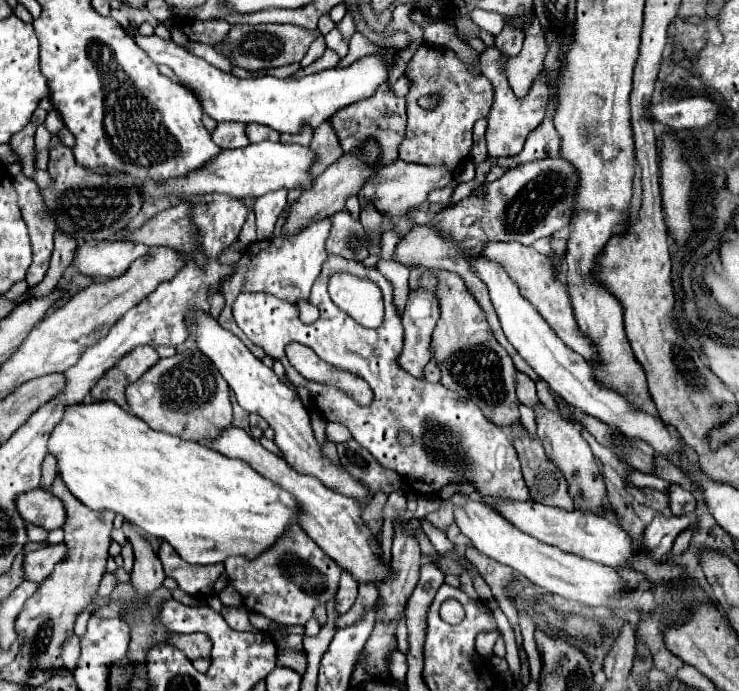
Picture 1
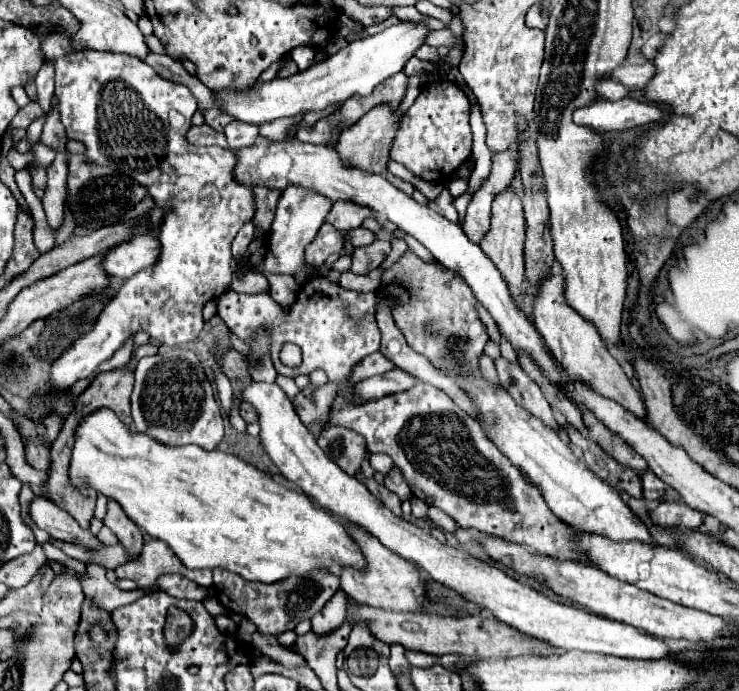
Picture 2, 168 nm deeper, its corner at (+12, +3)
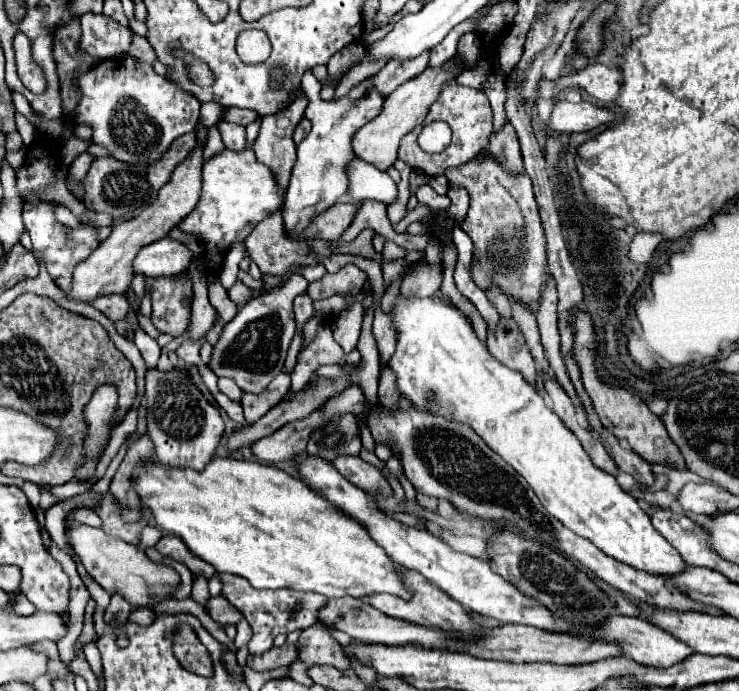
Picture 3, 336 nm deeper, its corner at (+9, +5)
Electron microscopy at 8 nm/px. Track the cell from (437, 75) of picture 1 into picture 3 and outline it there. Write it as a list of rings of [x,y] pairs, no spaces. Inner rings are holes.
[[[455,81],[447,83],[445,89],[441,91],[441,95],[437,97],[437,101],[431,105],[427,117],[425,117],[425,123],[415,127],[409,135],[405,135],[401,139],[401,145],[399,145],[399,159],[403,159],[407,165],[411,165],[413,169],[419,169],[419,171],[425,171],[425,175],[443,175],[445,169],[451,169],[451,167],[461,167],[465,165],[467,161],[471,161],[483,147],[489,145],[489,133],[493,131],[493,111],[489,107],[489,99],[485,97],[483,91],[475,91],[475,89],[469,89],[469,87],[461,87],[457,85]],[[431,121],[445,121],[449,123],[451,131],[453,131],[453,139],[451,139],[451,145],[441,151],[441,153],[425,153],[419,145],[417,145],[417,135],[421,133],[421,129],[431,123]]]

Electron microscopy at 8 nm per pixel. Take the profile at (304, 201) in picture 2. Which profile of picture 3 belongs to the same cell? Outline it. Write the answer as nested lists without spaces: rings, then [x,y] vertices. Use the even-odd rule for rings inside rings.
[[[307,71],[303,75],[303,91],[309,99],[305,117],[313,127],[309,135],[297,145],[297,161],[285,197],[287,205],[283,211],[283,221],[289,233],[303,231],[311,223],[311,215],[329,209],[347,191],[347,177],[343,175],[343,167],[351,163],[353,157],[357,157],[351,139],[365,123],[375,119],[383,107],[383,97],[375,91],[375,87],[371,87],[371,83],[367,83],[367,79],[355,85],[345,97],[323,101],[319,95],[321,83],[313,77],[311,71]]]

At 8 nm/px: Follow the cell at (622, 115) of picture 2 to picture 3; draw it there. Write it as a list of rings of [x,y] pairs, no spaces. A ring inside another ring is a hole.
[[[557,101],[551,117],[545,121],[545,129],[553,133],[577,133],[577,131],[589,131],[603,123],[611,123],[615,115],[607,109],[595,107],[591,103],[569,103],[569,101]]]

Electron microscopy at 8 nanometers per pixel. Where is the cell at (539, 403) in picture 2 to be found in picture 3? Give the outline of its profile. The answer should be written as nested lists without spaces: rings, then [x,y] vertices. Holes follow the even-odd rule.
[[[499,317],[495,329],[487,327],[487,347],[497,361],[517,369],[529,383],[535,385],[535,361],[527,351],[527,343],[519,331],[519,325],[511,317]]]

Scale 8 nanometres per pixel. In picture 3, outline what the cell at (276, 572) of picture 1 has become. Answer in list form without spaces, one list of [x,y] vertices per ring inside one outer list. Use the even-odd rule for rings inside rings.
[[[221,573],[219,575],[223,581],[223,597],[237,607],[243,617],[247,619],[247,623],[253,627],[253,639],[249,641],[247,649],[249,655],[263,655],[265,651],[269,651],[273,647],[273,639],[279,633],[291,633],[297,629],[307,629],[313,623],[317,623],[317,611],[327,603],[327,597],[317,595],[317,593],[301,593],[301,591],[293,591],[293,589],[279,589],[279,591],[271,591],[271,589],[255,589],[247,583],[247,579],[239,577],[239,575],[229,575],[229,573]]]

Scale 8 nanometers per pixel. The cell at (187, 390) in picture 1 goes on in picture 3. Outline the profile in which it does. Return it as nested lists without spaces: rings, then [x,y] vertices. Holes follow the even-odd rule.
[[[157,369],[147,371],[147,431],[155,445],[157,461],[167,467],[195,469],[203,471],[211,461],[221,435],[223,419],[219,409],[207,403],[201,391],[191,383],[185,371],[173,369],[171,373],[161,373]]]

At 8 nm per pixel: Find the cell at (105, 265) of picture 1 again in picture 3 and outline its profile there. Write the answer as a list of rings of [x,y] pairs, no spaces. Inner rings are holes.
[[[163,237],[139,251],[133,261],[133,269],[145,277],[171,277],[189,269],[193,253],[187,245]]]

